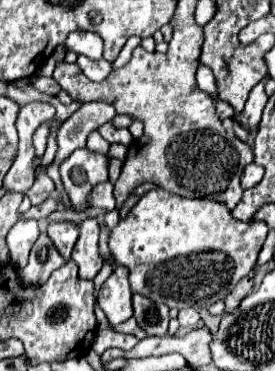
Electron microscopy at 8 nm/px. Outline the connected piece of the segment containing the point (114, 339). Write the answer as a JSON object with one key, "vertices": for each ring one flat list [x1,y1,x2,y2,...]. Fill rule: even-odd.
{"vertices":[[108,327,108,329,104,329,104,331,98,331,98,335,94,337,94,351,98,353,98,355,102,355,106,349,110,349,110,347,120,347,120,349,124,349,124,351,128,351,128,349,132,349,134,345,138,343,138,339,134,339,132,335,124,335,124,333,118,333,118,331,114,331,112,327]]}

